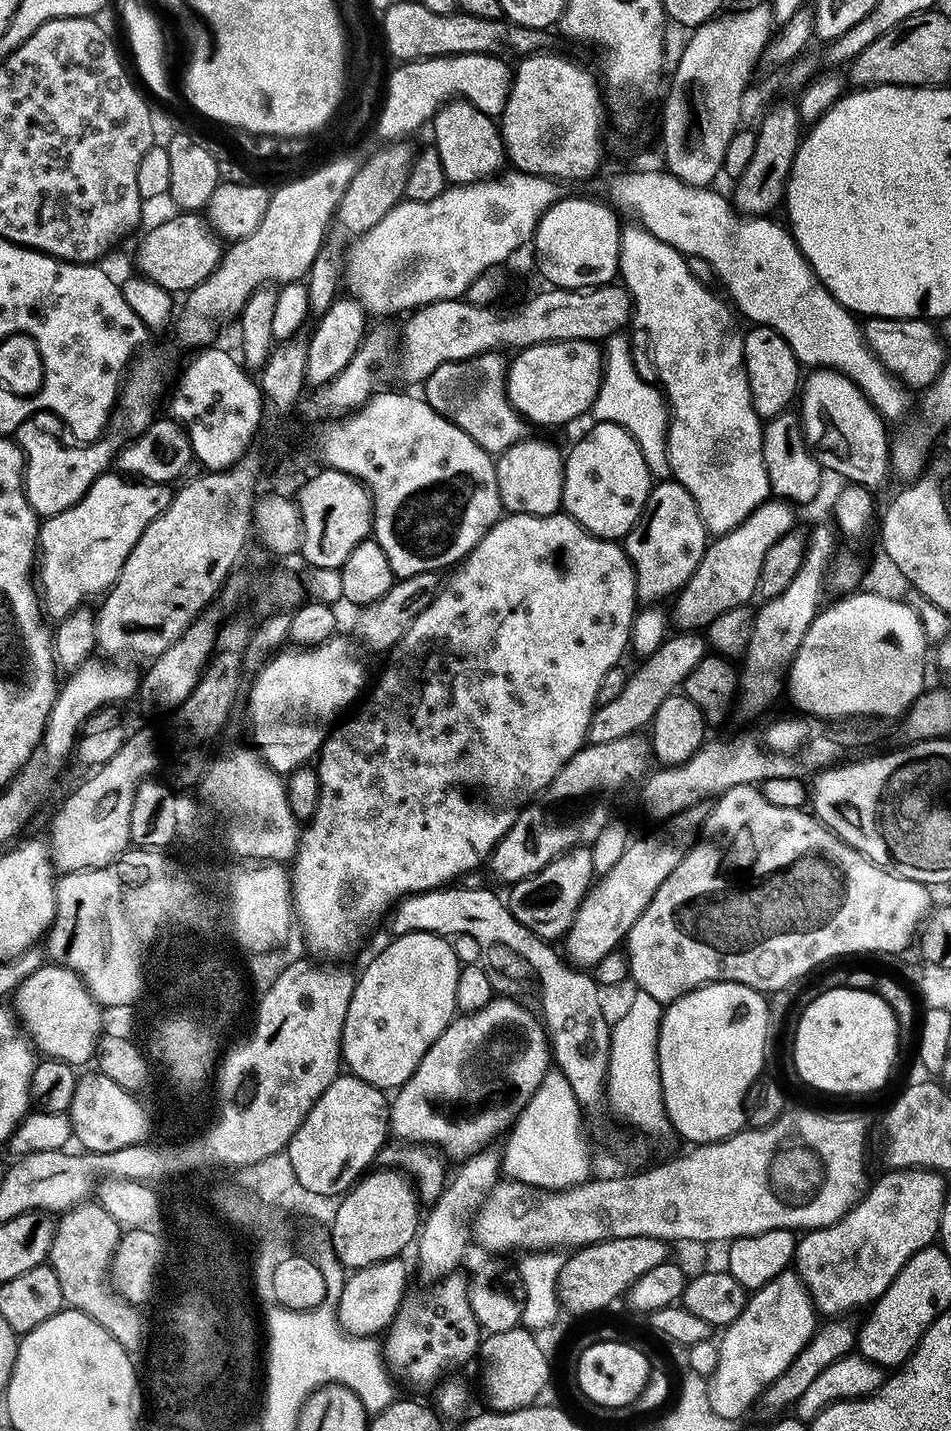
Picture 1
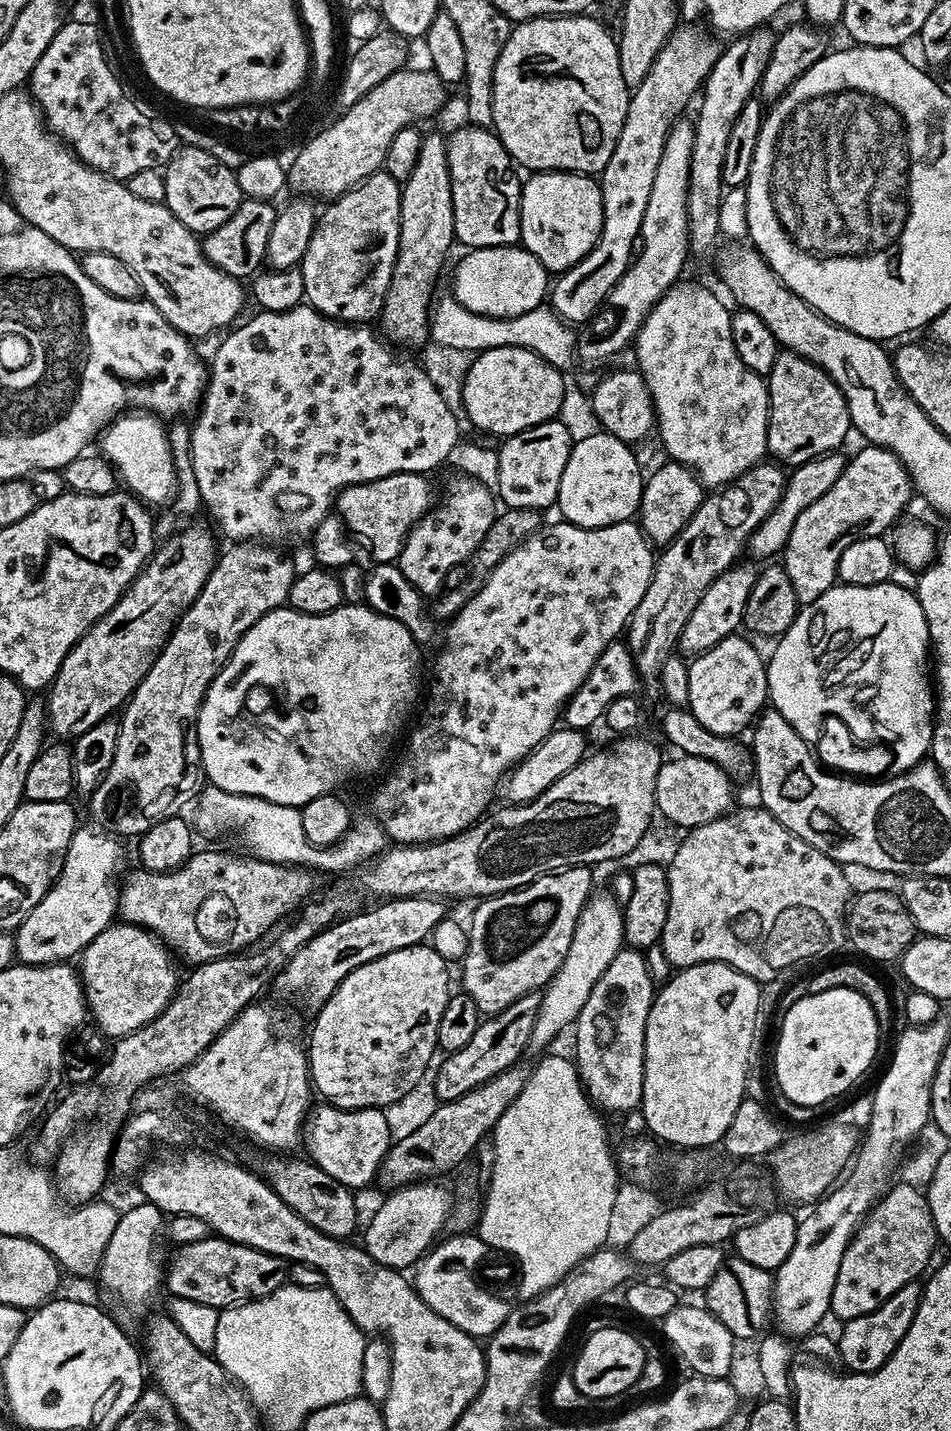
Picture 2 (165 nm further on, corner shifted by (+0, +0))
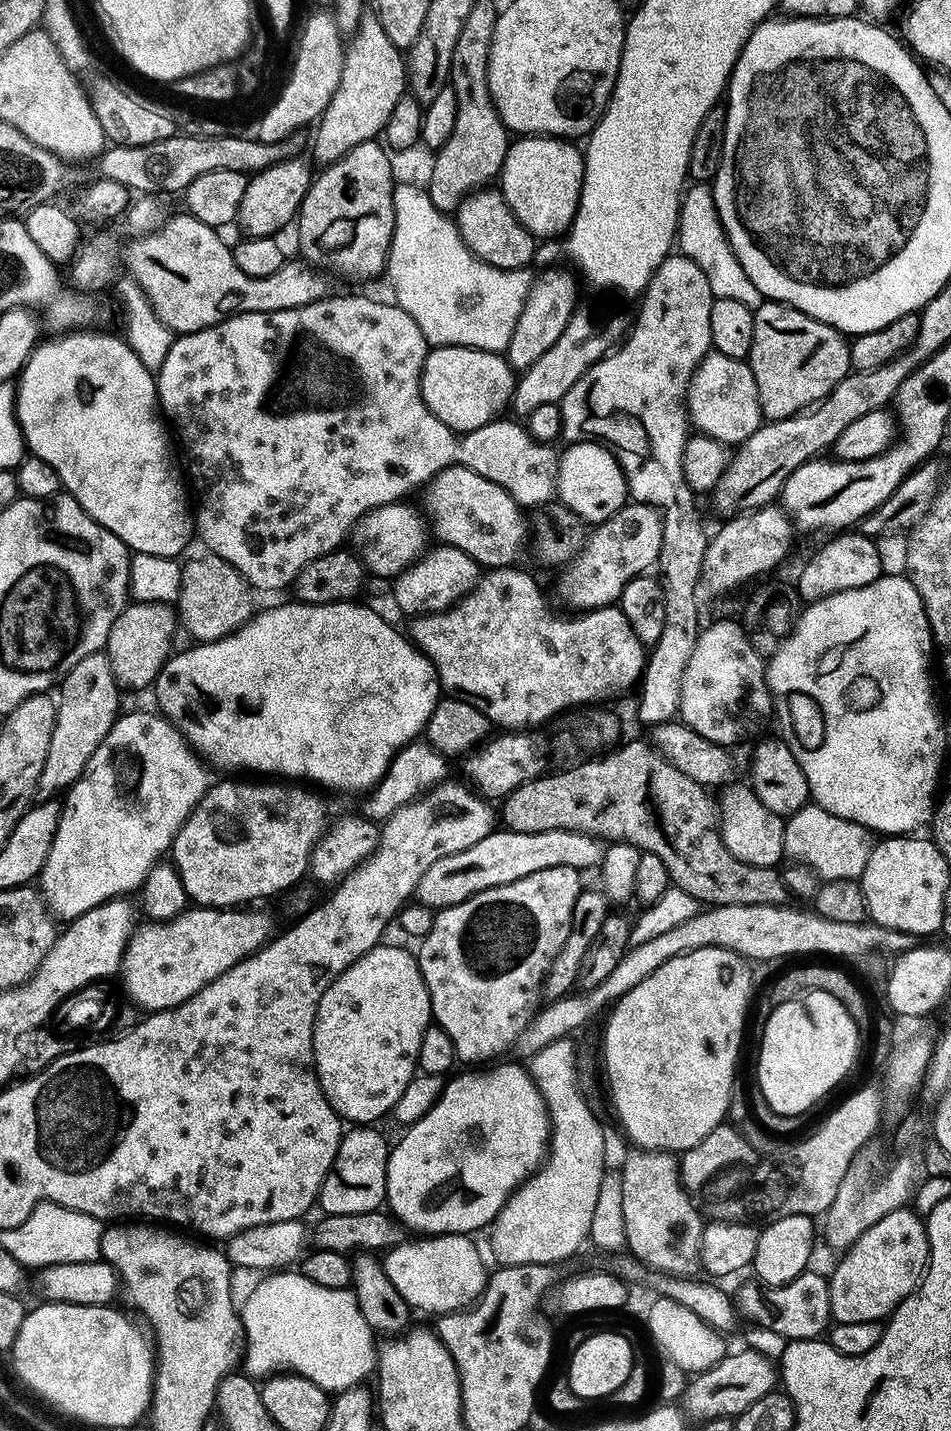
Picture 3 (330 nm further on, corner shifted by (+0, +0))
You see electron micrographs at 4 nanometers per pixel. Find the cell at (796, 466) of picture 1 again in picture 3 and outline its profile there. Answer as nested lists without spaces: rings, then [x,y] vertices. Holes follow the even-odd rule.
[[[765,302],[752,313],[754,318],[754,342],[746,363],[752,367],[754,382],[758,386],[760,414],[765,421],[781,420],[797,416],[800,412],[811,409],[817,402],[827,398],[842,378],[853,371],[850,362],[850,344],[845,333],[837,328],[808,316],[802,310],[789,304]]]

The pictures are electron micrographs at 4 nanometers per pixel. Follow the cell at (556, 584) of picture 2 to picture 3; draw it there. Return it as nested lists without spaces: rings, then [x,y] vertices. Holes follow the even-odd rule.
[[[625,503],[624,507],[619,508],[609,520],[603,520],[602,523],[591,529],[584,548],[561,571],[564,572],[560,576],[561,598],[570,607],[576,608],[572,610],[591,610],[615,605],[620,599],[622,590],[626,590],[637,576],[645,575],[651,569],[648,568],[651,564],[653,567],[659,561],[663,529],[664,521],[661,509],[651,508],[649,504]]]

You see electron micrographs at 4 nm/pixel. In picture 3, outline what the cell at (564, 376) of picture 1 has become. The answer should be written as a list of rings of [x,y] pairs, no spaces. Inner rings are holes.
[[[449,344],[444,348],[433,347],[424,359],[424,365],[418,375],[420,378],[420,396],[426,402],[426,406],[457,434],[473,432],[497,419],[503,413],[500,411],[511,405],[512,395],[516,393],[518,379],[517,373],[501,353],[487,352],[477,348],[450,346]]]

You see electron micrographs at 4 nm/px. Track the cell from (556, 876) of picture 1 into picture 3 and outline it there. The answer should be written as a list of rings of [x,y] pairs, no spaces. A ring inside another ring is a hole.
[[[554,866],[550,870],[538,870],[526,878],[518,878],[518,882],[510,882],[506,886],[494,886],[488,890],[482,890],[478,894],[466,898],[464,902],[458,902],[449,908],[439,909],[435,913],[430,932],[419,941],[420,952],[418,951],[418,959],[422,976],[430,994],[432,1019],[439,1028],[446,1030],[446,1034],[450,1034],[450,1038],[454,1042],[457,1061],[463,1062],[465,1060],[468,1063],[465,1065],[480,1066],[485,1062],[492,1062],[503,1057],[500,1055],[503,1052],[505,1055],[511,1049],[512,1043],[518,1038],[518,1034],[522,1034],[524,1027],[536,1015],[538,1005],[542,1000],[544,976],[550,970],[558,950],[562,950],[562,942],[566,942],[566,934],[570,934],[570,914],[574,914],[574,902],[582,890],[580,876],[581,873],[577,869],[567,868],[566,866]]]

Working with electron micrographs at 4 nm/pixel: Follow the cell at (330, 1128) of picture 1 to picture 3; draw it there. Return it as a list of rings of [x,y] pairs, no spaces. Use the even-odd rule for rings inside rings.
[[[352,1126],[349,1129],[341,1135],[338,1154],[320,1187],[318,1208],[330,1216],[377,1211],[388,1195],[390,1140],[376,1126]]]

